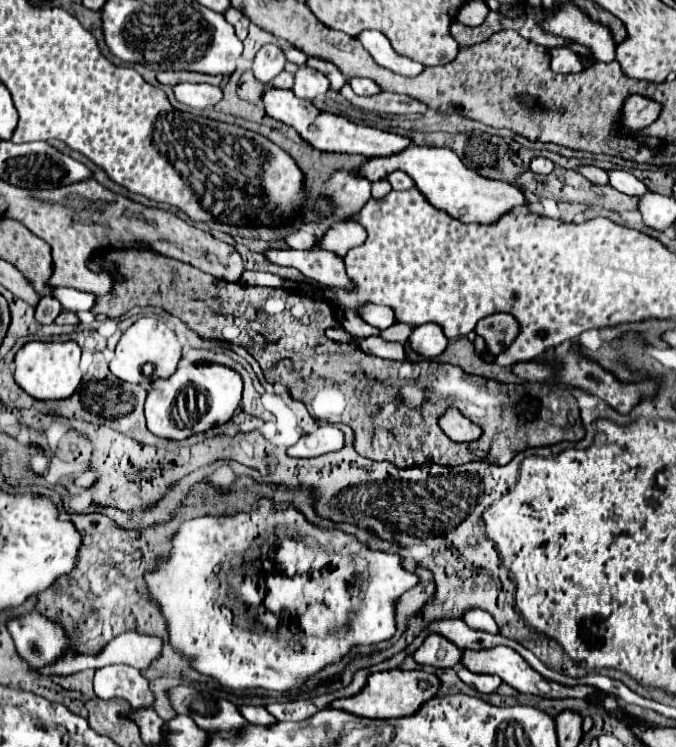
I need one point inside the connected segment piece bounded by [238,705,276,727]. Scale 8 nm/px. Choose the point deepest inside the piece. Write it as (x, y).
(256, 715)

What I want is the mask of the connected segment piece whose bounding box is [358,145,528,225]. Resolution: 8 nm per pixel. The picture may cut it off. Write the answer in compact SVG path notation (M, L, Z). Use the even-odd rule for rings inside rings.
M410 145L404 153L396 153L392 157L382 157L382 159L376 157L376 159L370 159L368 163L364 163L362 167L358 167L358 171L364 177L368 177L370 181L386 179L396 169L408 173L414 179L420 193L424 193L428 197L428 201L432 201L432 205L436 205L438 209L444 209L446 213L460 219L462 223L494 225L502 215L510 213L512 209L528 205L528 197L526 197L524 189L520 189L512 183L506 183L506 181L486 179L486 177L478 175L474 169L468 169L454 151L450 151L446 147L438 149L438 147Z

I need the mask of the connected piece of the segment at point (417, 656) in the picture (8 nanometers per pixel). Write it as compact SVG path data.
M428 635L426 641L418 647L414 653L414 661L422 667L434 667L434 669L446 669L456 665L462 659L462 651L456 649L450 641L444 641L444 637Z

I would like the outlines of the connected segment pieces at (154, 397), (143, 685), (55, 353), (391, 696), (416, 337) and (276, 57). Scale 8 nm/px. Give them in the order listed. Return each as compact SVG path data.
M198 363L190 367L178 367L172 377L152 381L146 397L148 429L158 437L186 439L194 433L202 433L214 425L226 423L236 413L240 397L242 377L238 371L226 365Z
M108 665L96 671L94 693L100 699L126 699L132 709L154 709L156 697L138 669L128 665Z
M28 341L18 349L14 357L16 383L34 399L66 399L76 391L76 387L82 381L80 353L82 349L76 341L64 341L64 343Z
M392 669L382 673L372 673L368 677L368 685L364 691L360 691L356 697L350 699L338 699L330 707L334 709L346 709L348 713L368 717L368 719L392 719L392 717L408 717L416 713L426 701L436 697L440 691L440 679L434 673L428 673L424 669L404 671L404 669Z
M424 323L424 325L416 327L408 341L414 351L418 351L426 357L440 355L448 345L448 339L446 339L442 327L436 323Z
M268 43L256 53L252 61L252 71L260 83L272 83L272 79L284 69L284 65L286 65L286 57L282 49L274 43Z

